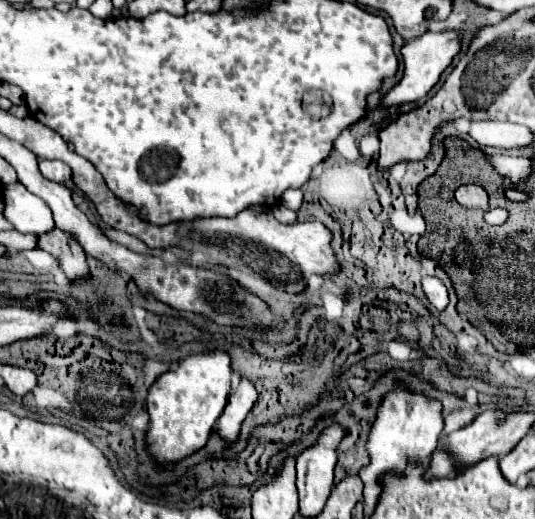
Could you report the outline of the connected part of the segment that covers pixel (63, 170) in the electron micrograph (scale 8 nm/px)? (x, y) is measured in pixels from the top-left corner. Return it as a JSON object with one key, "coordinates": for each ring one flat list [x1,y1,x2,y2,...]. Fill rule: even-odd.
{"coordinates":[[40,160,40,172,52,182,68,182,72,178,72,170,68,164,60,160]]}

